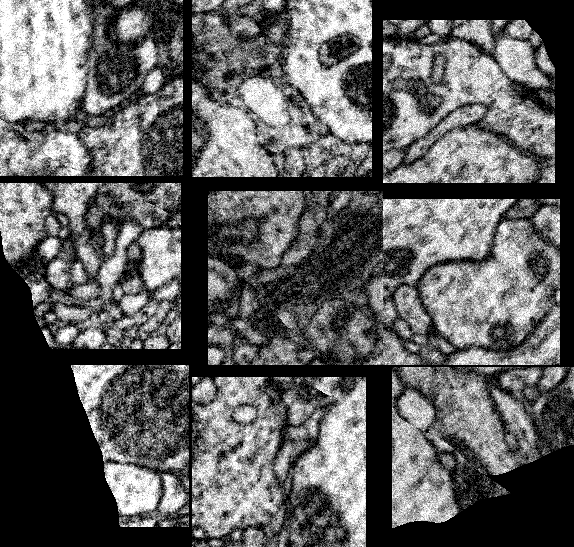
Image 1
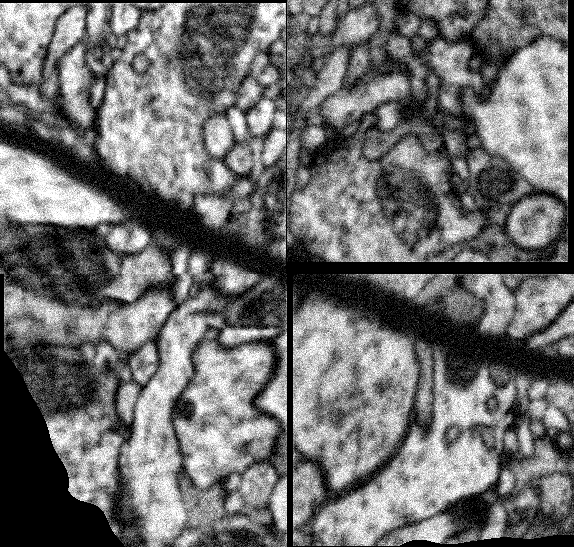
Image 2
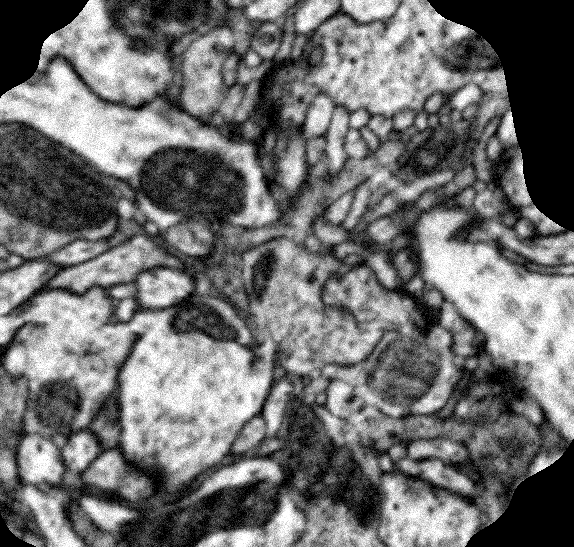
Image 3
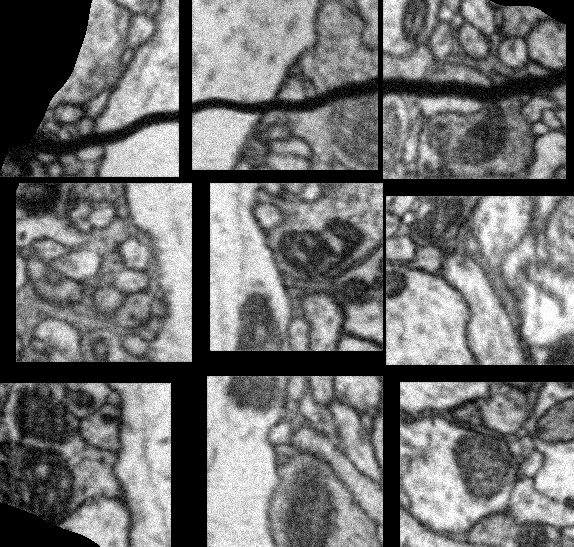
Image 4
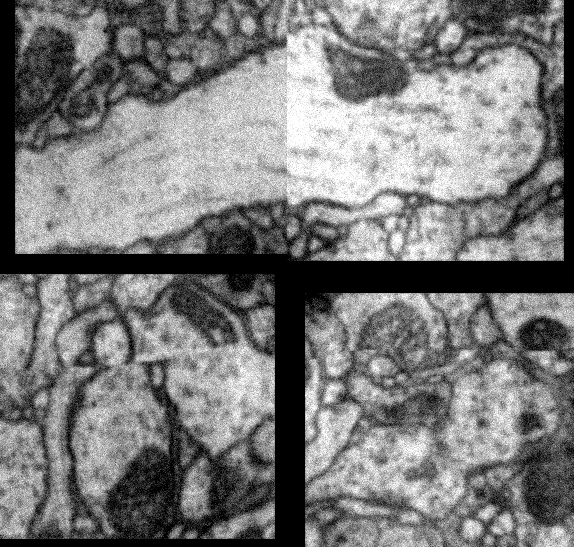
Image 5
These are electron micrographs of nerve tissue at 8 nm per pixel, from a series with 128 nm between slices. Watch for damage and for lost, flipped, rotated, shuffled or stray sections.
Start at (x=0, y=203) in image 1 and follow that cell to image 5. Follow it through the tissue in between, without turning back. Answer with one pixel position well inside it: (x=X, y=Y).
(x=391, y=1)

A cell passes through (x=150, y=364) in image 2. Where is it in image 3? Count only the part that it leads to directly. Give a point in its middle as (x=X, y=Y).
(x=76, y=253)

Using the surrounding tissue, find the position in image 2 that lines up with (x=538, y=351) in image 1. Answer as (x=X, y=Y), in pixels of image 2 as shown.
(x=158, y=434)

